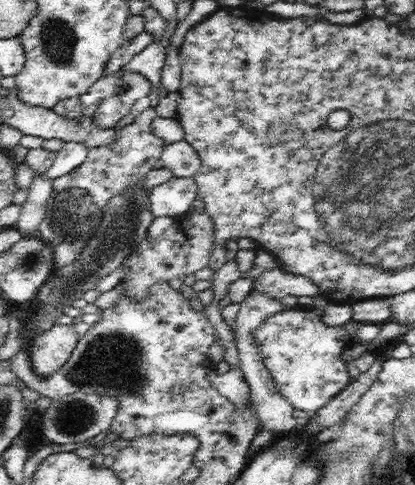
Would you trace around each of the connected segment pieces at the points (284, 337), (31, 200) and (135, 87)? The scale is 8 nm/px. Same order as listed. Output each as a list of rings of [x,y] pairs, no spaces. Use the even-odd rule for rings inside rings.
[[[293,307],[284,308],[272,316],[272,322],[278,324],[278,331],[266,338],[252,332],[252,344],[258,349],[260,359],[266,363],[269,373],[280,391],[280,394],[296,410],[304,410],[310,415],[324,408],[336,395],[346,389],[352,383],[348,361],[344,361],[342,354],[344,348],[354,346],[354,340],[349,331],[342,326],[328,326],[320,320],[320,316],[309,308]]]
[[[35,175],[30,188],[27,190],[25,201],[16,226],[25,236],[40,236],[39,226],[47,213],[47,200],[52,194],[54,178]]]
[[[141,72],[121,73],[113,96],[106,98],[93,114],[93,121],[103,129],[114,128],[128,116],[137,100],[148,97],[153,84]]]

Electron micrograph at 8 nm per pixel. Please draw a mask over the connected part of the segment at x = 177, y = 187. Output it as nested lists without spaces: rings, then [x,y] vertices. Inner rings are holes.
[[[172,178],[165,185],[151,189],[151,211],[155,216],[171,216],[187,213],[198,199],[195,178]]]

